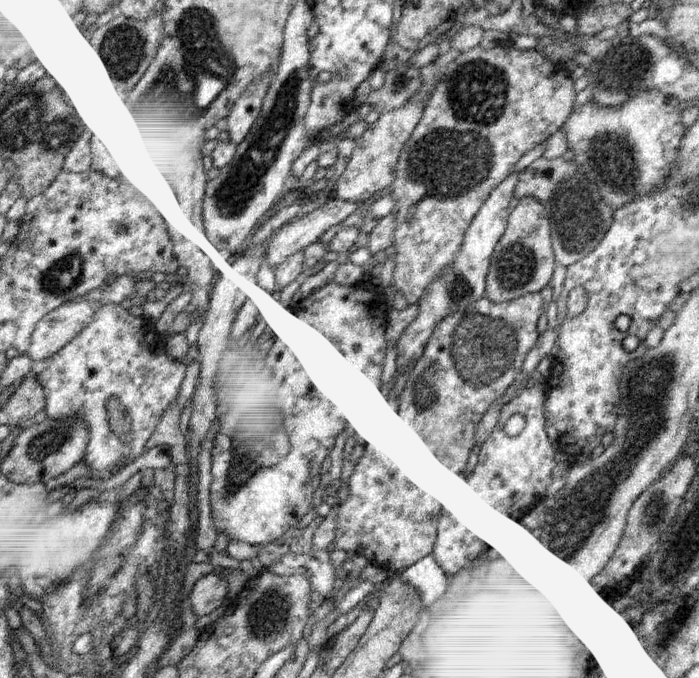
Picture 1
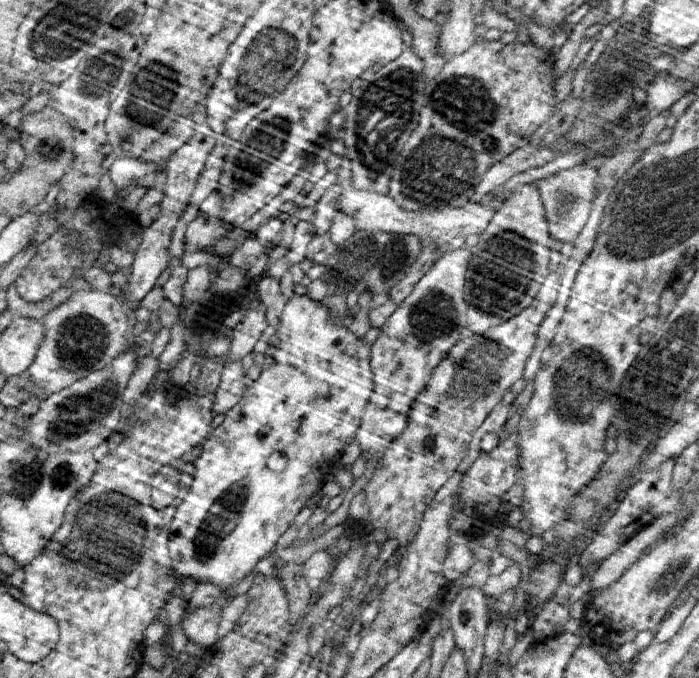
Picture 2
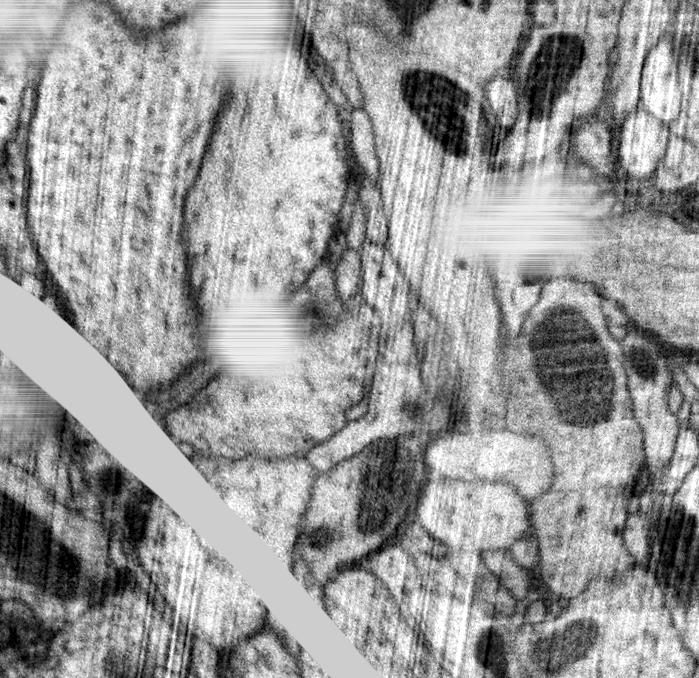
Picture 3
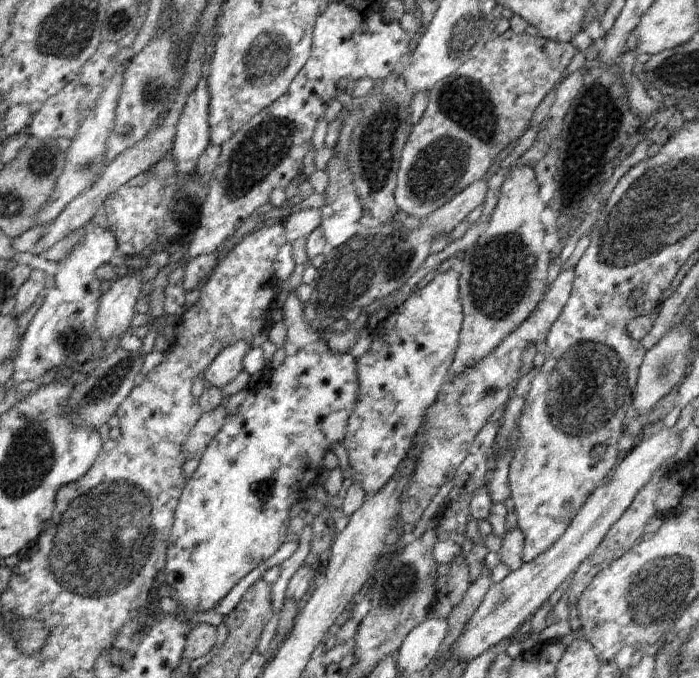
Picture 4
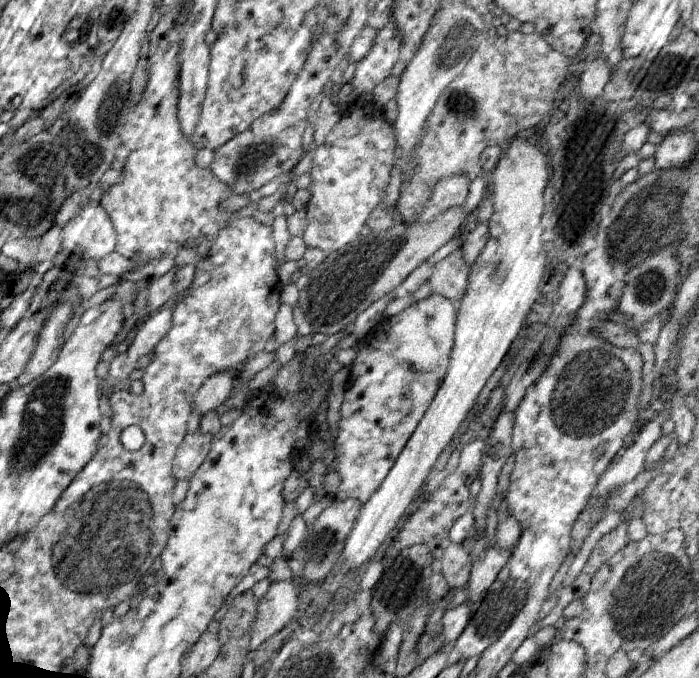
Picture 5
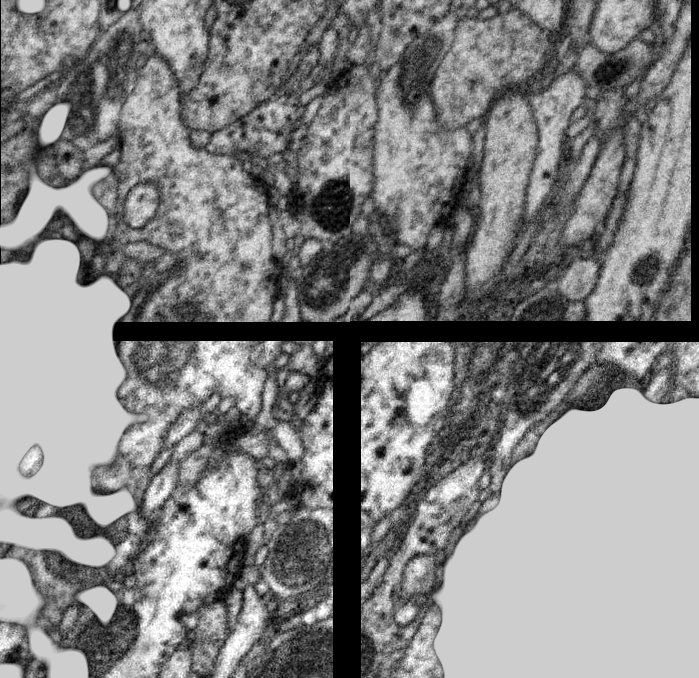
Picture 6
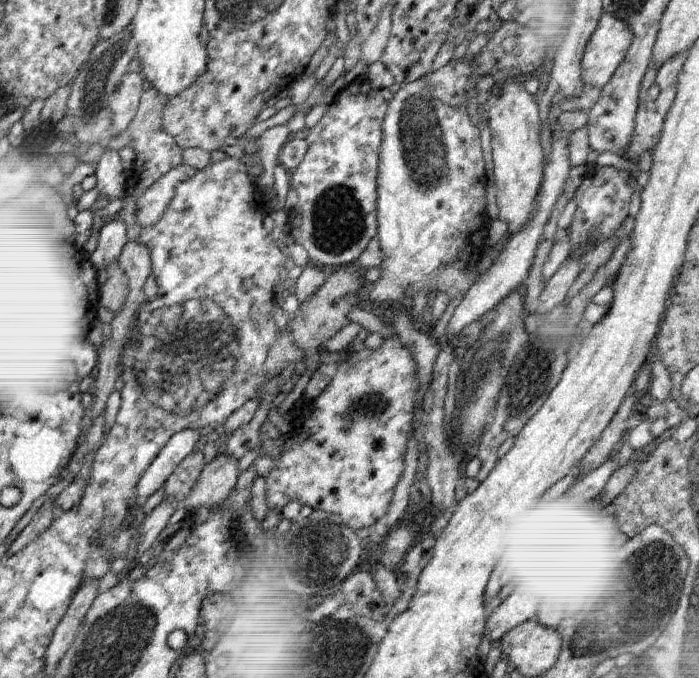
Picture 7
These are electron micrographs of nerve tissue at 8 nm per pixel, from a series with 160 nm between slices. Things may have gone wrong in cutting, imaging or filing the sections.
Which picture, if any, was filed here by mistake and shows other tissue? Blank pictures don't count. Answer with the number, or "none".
3

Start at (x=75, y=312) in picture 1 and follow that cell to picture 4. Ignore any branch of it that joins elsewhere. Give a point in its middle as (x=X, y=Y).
(x=1, y=343)

